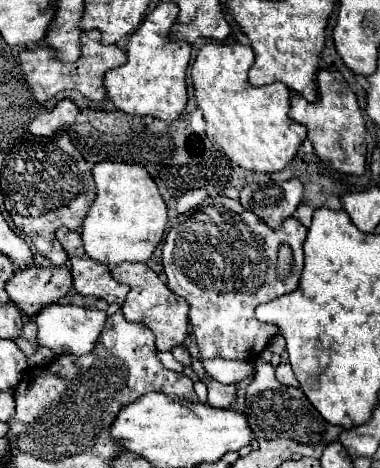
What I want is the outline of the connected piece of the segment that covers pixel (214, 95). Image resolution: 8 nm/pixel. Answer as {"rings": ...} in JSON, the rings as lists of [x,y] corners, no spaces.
{"rings":[[[206,42],[192,66],[192,86],[198,108],[204,112],[206,136],[238,166],[254,172],[280,172],[294,158],[306,138],[306,128],[290,120],[290,90],[282,82],[250,86],[248,70],[254,52],[248,44]]]}

